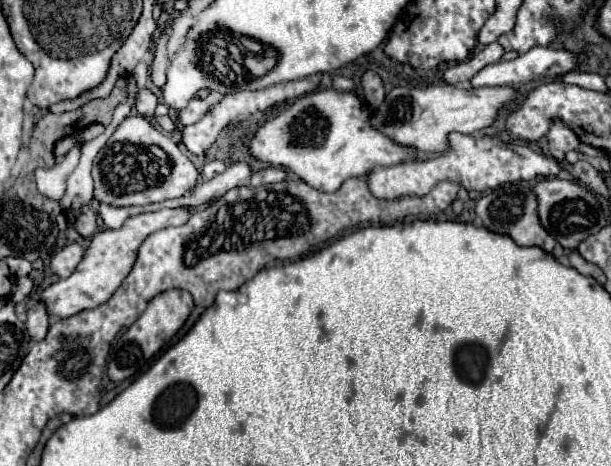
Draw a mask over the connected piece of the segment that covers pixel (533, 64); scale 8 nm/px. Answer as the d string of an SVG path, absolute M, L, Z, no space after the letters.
M531 47L513 61L499 61L483 67L471 77L471 87L497 87L497 85L523 85L545 77L569 73L577 65L577 57L569 51L551 47Z

